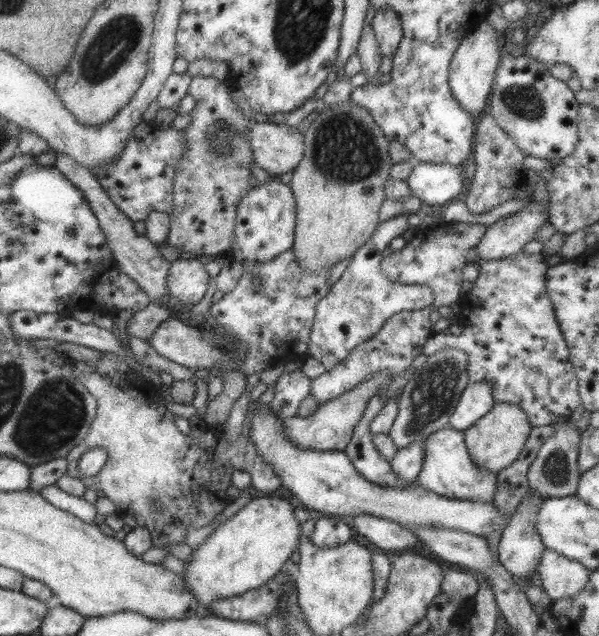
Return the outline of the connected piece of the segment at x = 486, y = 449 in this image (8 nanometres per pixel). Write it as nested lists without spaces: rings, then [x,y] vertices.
[[[498,402],[494,403],[494,406],[482,415],[482,418],[474,422],[473,426],[463,432],[463,440],[468,456],[477,468],[497,474],[514,462],[519,450],[522,450],[522,446],[526,443],[530,430],[532,430],[530,422],[526,420],[526,415],[517,406]]]

